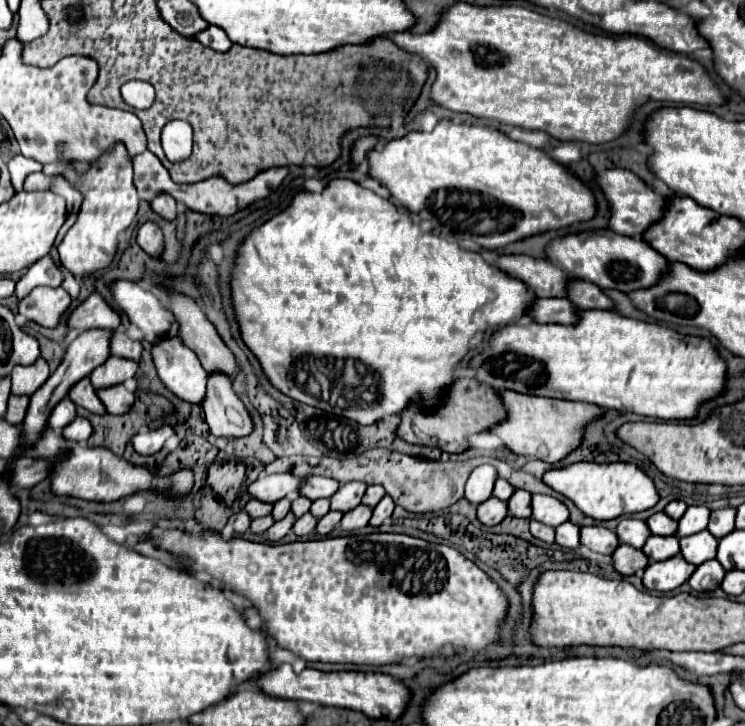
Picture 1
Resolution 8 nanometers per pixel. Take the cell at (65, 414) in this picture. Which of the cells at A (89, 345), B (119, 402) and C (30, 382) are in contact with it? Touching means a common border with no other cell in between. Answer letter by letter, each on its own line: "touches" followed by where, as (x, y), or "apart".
A: touches (52, 408)
B: apart
C: apart

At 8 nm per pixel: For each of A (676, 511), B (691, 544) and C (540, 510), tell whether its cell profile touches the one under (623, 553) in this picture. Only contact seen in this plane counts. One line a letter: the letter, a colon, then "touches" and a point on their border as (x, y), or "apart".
A: apart
B: apart
C: apart

